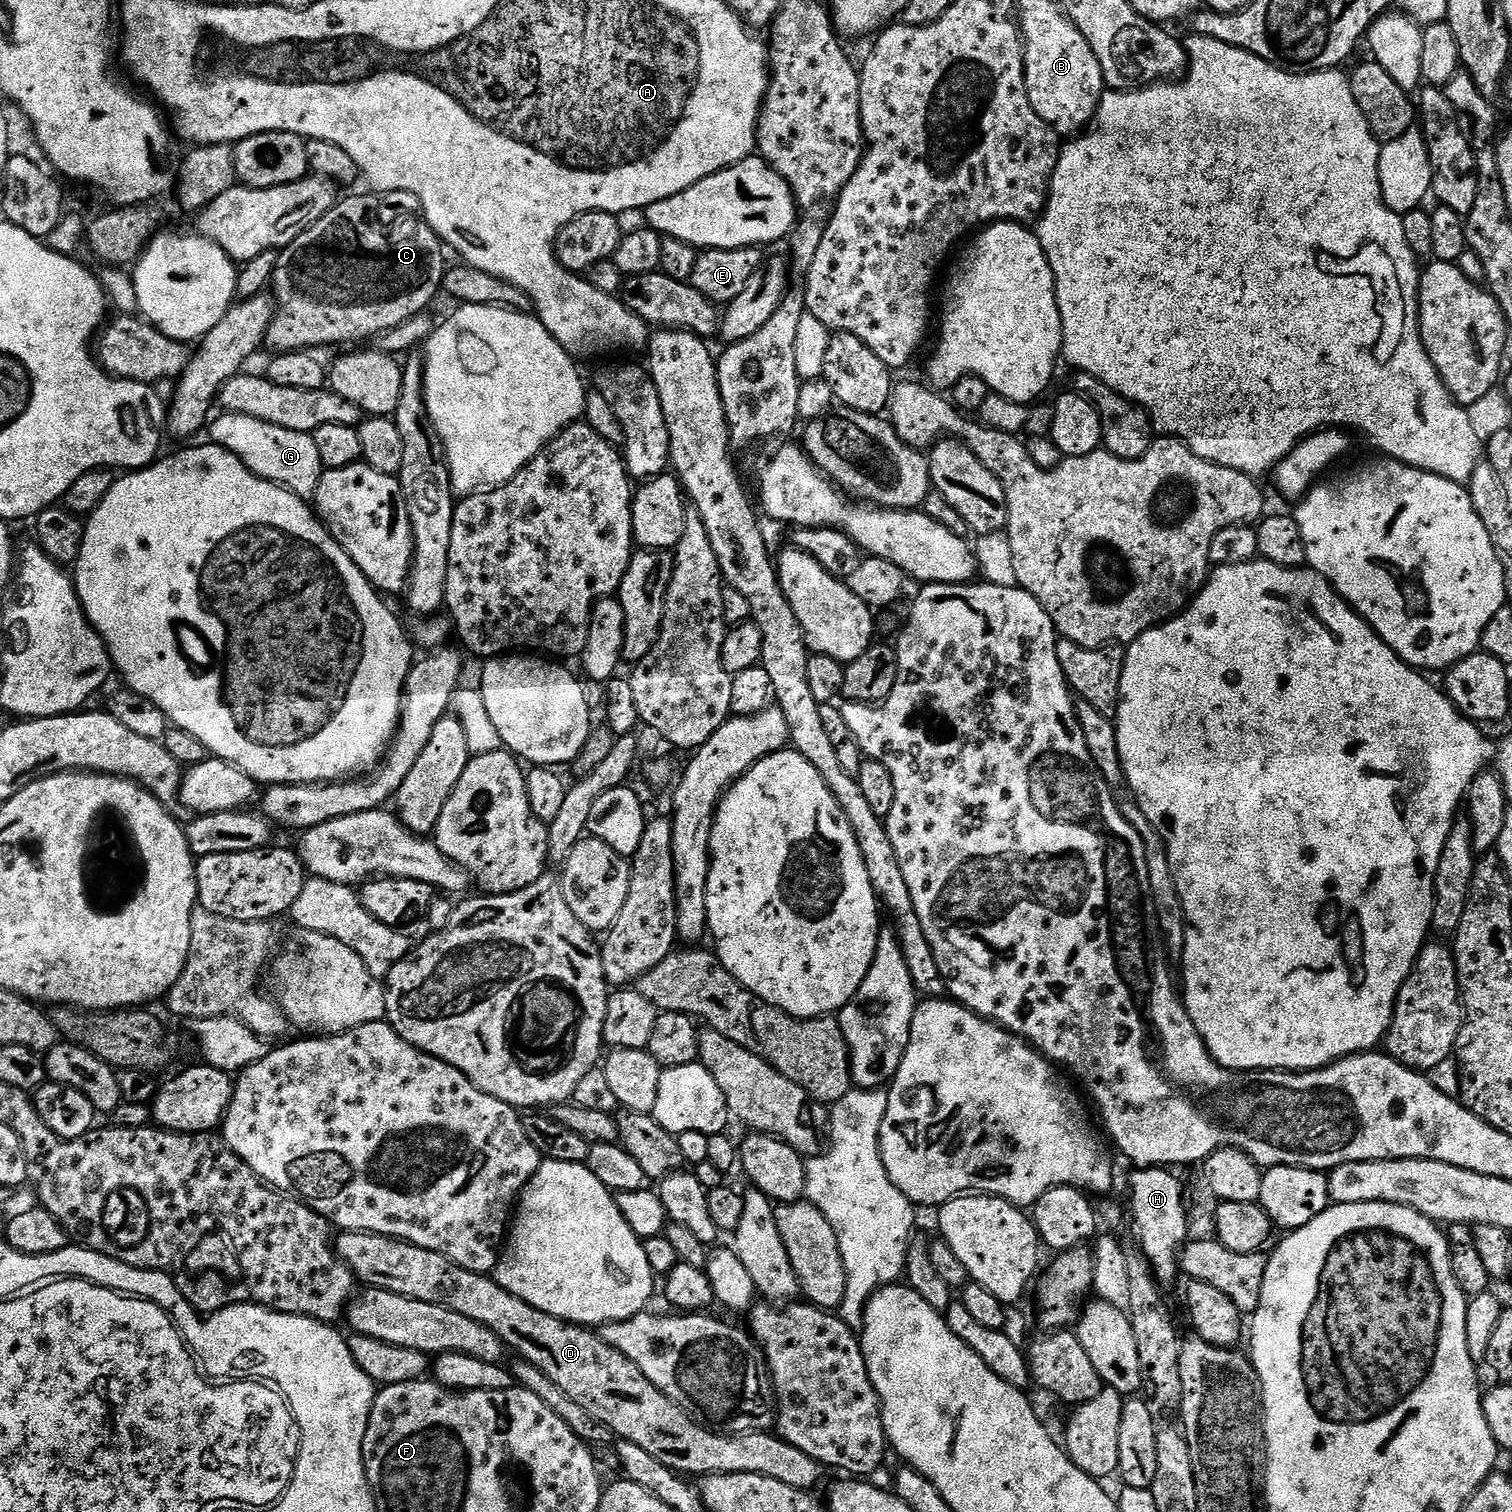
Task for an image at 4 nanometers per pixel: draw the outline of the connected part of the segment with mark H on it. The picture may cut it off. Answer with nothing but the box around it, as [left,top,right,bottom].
[1130,1166,1190,1286]

